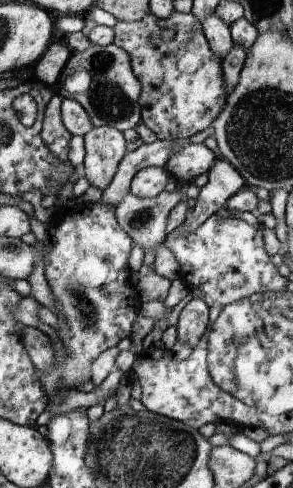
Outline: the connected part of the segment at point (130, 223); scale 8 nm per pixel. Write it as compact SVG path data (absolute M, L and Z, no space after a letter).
M164 190L156 197L141 198L133 196L133 193L128 192L116 206L116 219L122 225L124 231L143 249L144 253L145 249L151 249L155 253L157 245L166 240L166 220L168 219L168 214L181 201L184 201L184 195L185 190L178 193L169 193L169 191Z

